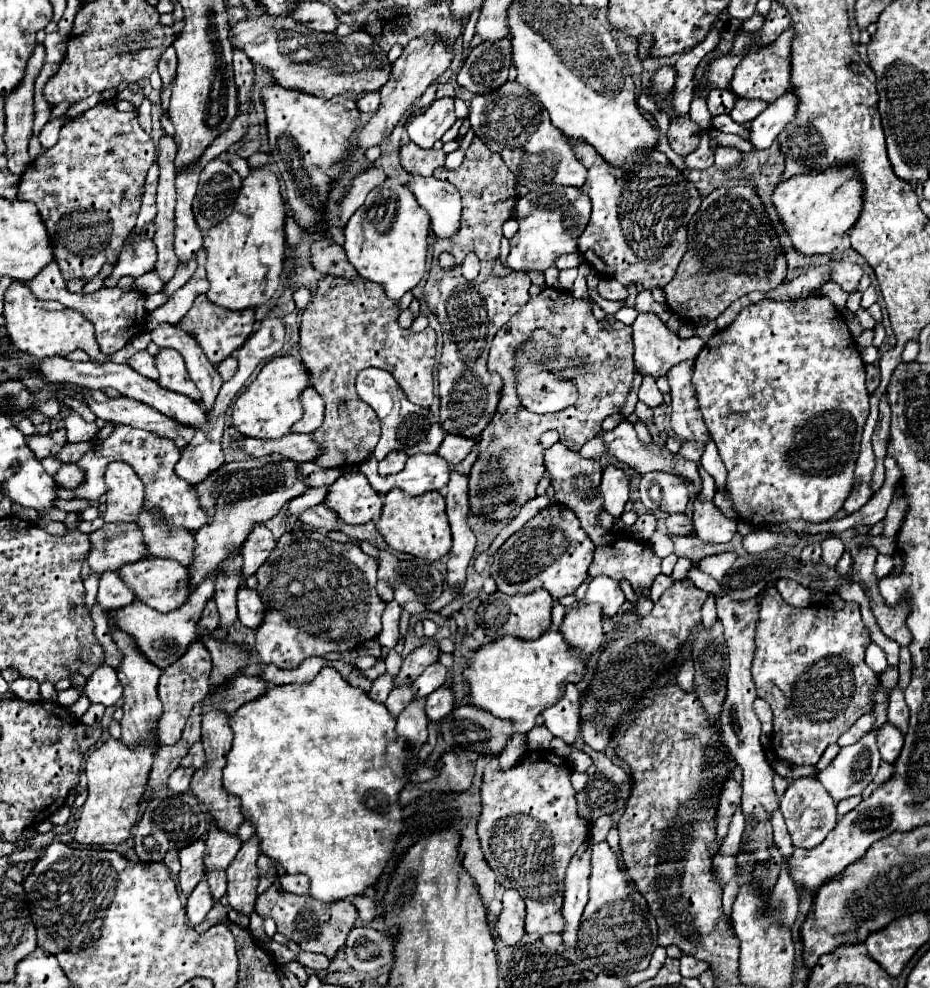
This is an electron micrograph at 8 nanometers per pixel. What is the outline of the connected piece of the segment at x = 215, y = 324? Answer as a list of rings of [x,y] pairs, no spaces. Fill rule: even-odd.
[[[199,294],[199,298],[195,298],[191,310],[177,322],[177,326],[183,332],[191,334],[199,342],[203,354],[209,358],[211,364],[219,364],[221,360],[231,356],[235,350],[239,350],[239,346],[243,346],[243,342],[251,336],[253,324],[255,324],[255,310],[253,308],[245,308],[239,312],[225,310],[225,308],[211,304],[205,294]]]

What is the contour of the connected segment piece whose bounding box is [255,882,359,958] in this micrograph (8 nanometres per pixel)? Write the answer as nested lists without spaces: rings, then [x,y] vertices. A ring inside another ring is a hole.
[[[275,882],[265,894],[261,894],[255,902],[255,912],[261,918],[273,918],[277,924],[277,932],[285,934],[289,940],[297,942],[305,952],[317,952],[325,954],[327,958],[335,958],[335,954],[345,946],[347,934],[357,922],[357,908],[351,900],[339,900],[339,902],[313,902],[309,894],[295,896],[281,888],[279,882]],[[319,910],[319,920],[315,918],[315,912]]]

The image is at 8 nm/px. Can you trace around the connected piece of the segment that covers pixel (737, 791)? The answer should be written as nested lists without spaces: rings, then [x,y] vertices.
[[[731,776],[723,786],[721,798],[719,798],[719,810],[717,810],[717,838],[723,840],[727,836],[731,818],[735,810],[739,808],[739,798],[741,798],[741,784],[737,784]]]

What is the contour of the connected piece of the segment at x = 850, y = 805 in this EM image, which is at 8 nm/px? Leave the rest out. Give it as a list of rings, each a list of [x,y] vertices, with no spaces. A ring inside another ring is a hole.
[[[853,796],[853,798],[845,798],[845,800],[841,800],[841,802],[837,804],[837,814],[839,814],[839,818],[845,816],[847,812],[851,812],[861,800],[863,800],[861,796]]]

